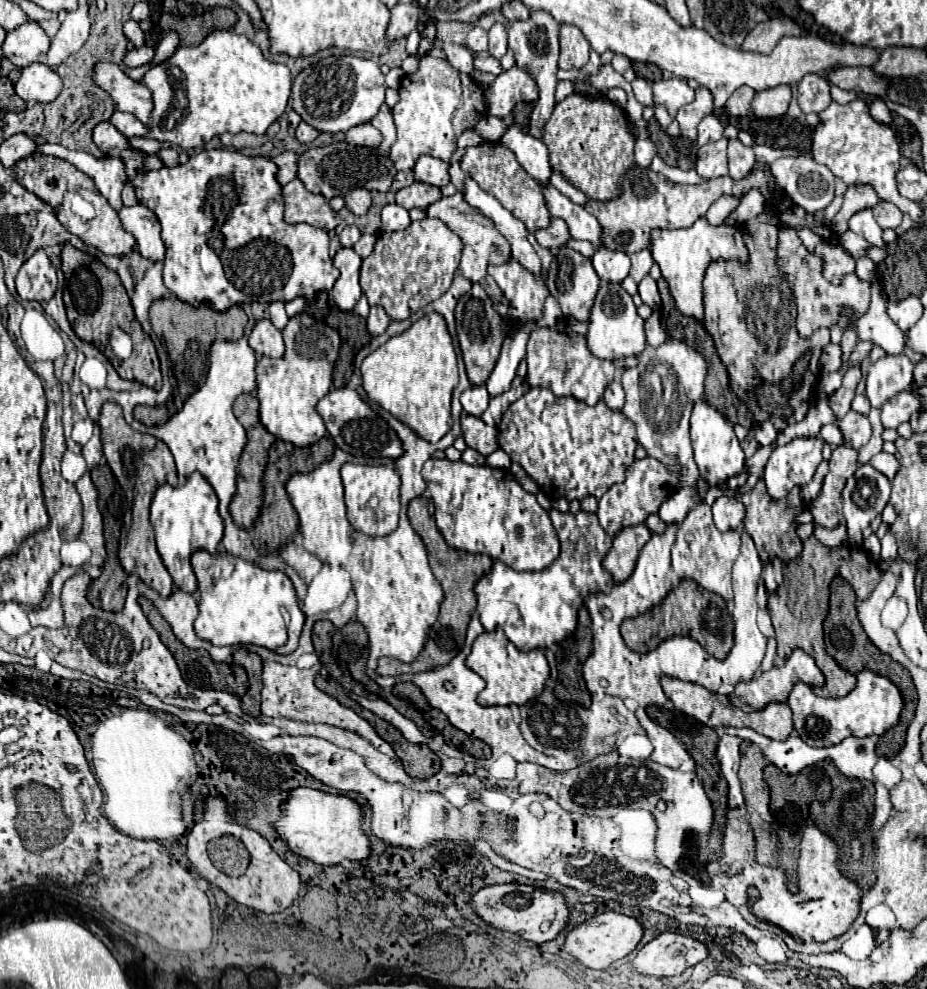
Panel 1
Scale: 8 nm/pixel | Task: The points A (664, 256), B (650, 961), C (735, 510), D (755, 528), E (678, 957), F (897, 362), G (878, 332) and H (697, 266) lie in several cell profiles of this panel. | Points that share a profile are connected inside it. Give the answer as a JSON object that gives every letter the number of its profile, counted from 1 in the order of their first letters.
{"A":1,"B":2,"C":3,"D":4,"E":2,"F":5,"G":6,"H":1}

